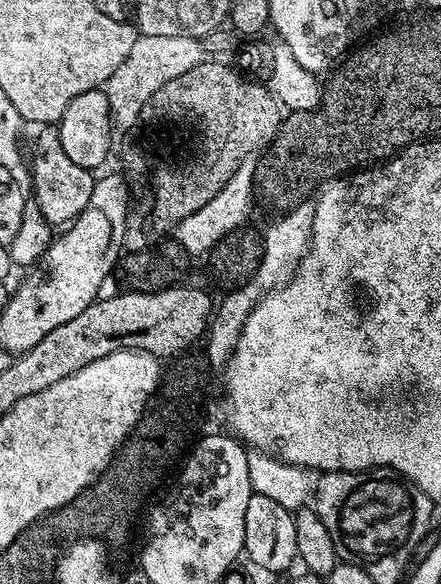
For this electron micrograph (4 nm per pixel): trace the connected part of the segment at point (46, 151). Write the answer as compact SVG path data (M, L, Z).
M45 127L38 133L41 134L38 135L37 142L33 145L33 189L31 185L31 193L32 196L33 193L37 196L34 197L35 203L39 207L39 211L44 215L45 220L54 227L65 227L72 223L87 207L93 193L95 177L90 170L79 167L79 163L71 160L67 155L67 151L63 151L61 134L56 128Z

